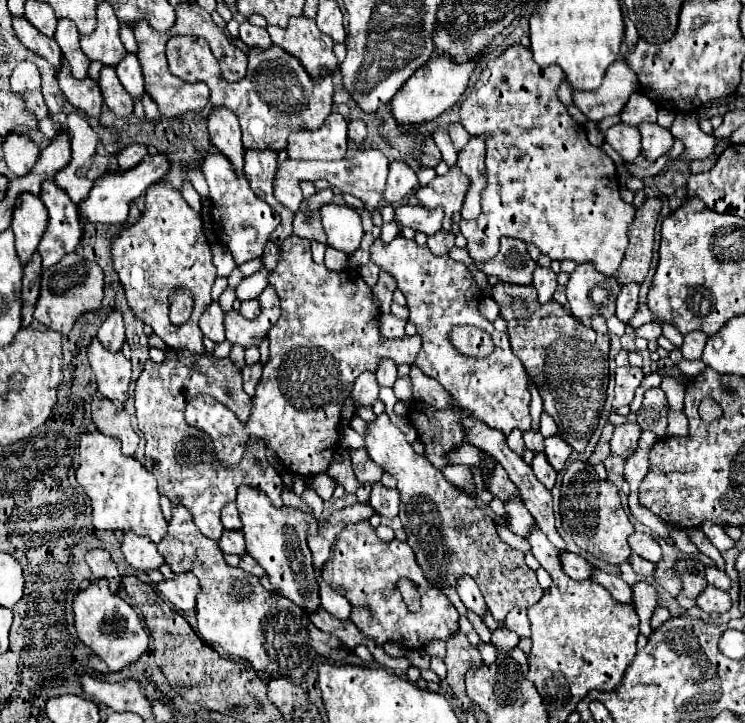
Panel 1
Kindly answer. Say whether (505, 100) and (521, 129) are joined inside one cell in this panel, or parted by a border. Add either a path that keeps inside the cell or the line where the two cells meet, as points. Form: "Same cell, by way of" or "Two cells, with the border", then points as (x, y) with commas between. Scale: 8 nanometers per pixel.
Same cell, by way of (505, 107), (513, 128)

